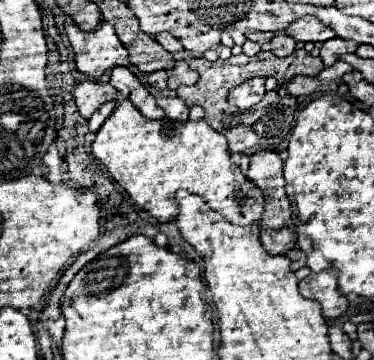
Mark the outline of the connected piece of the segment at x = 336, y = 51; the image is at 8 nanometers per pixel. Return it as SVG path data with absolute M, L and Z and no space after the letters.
M333 38L329 42L323 42L323 48L321 48L321 60L325 66L333 66L341 54L347 54L347 52L355 52L357 50L357 42L347 42L343 38Z

